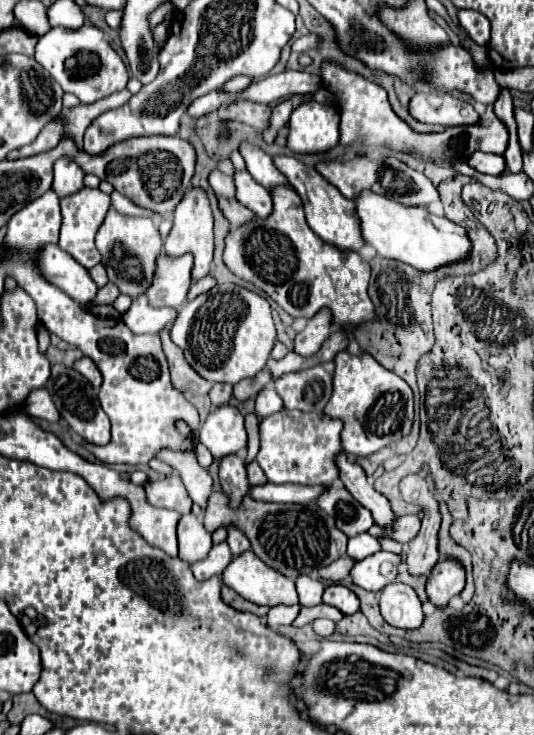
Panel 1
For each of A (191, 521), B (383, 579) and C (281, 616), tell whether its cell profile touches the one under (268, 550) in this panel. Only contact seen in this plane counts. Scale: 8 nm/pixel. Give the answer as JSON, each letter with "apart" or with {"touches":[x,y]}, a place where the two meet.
{"A":{"touches":[204,527]},"B":{"touches":[351,568]},"C":"apart"}

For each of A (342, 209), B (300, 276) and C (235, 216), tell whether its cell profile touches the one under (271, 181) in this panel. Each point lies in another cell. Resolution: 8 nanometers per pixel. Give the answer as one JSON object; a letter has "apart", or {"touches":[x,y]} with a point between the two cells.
{"A":{"touches":[280,171]},"B":{"touches":[278,185]},"C":"apart"}

